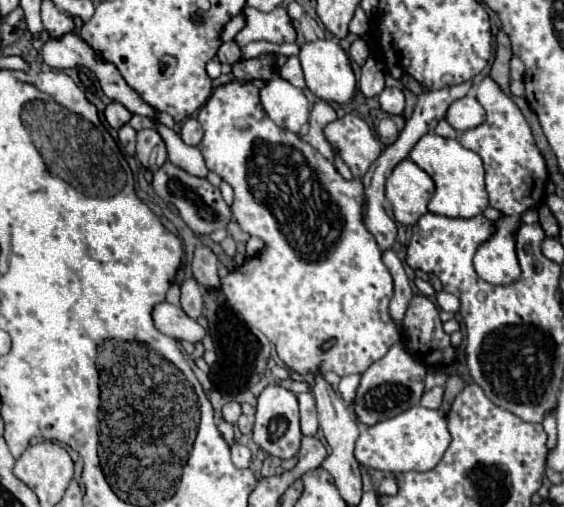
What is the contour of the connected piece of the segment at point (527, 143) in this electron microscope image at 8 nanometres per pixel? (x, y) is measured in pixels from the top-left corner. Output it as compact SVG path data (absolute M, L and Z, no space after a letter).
M485 77L477 87L477 101L487 113L485 121L475 129L465 131L459 143L465 149L475 151L483 159L489 205L497 209L501 217L495 221L495 233L479 245L473 261L475 271L483 281L491 285L511 285L521 277L521 267L515 251L515 235L521 225L521 215L529 209L535 209L539 201L543 201L548 171L519 107L499 89L499 85L491 77Z

